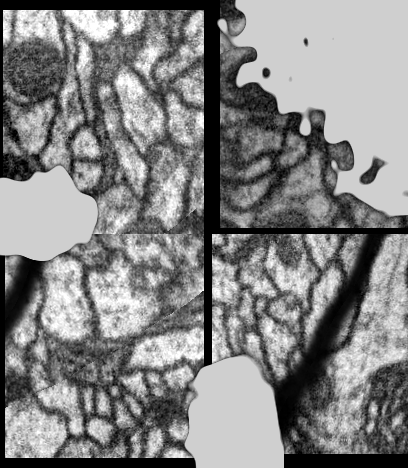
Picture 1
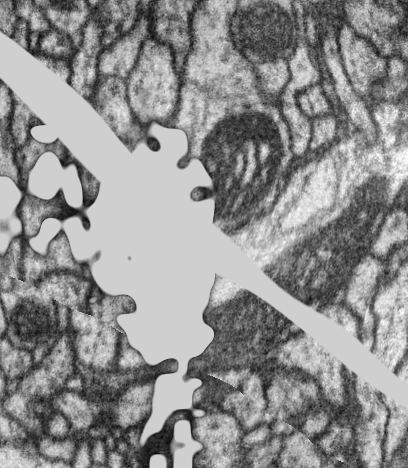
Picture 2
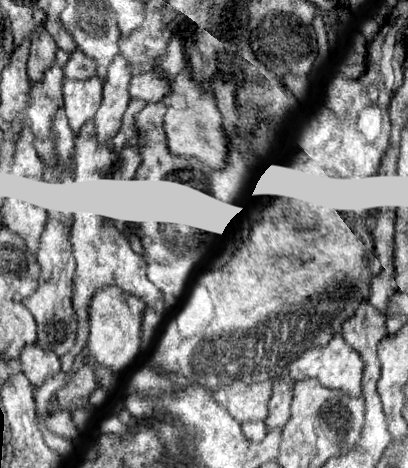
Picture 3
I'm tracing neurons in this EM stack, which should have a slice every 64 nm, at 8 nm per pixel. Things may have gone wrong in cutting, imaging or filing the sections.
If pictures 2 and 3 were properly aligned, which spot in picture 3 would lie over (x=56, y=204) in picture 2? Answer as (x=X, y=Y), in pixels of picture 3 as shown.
(x=114, y=226)

